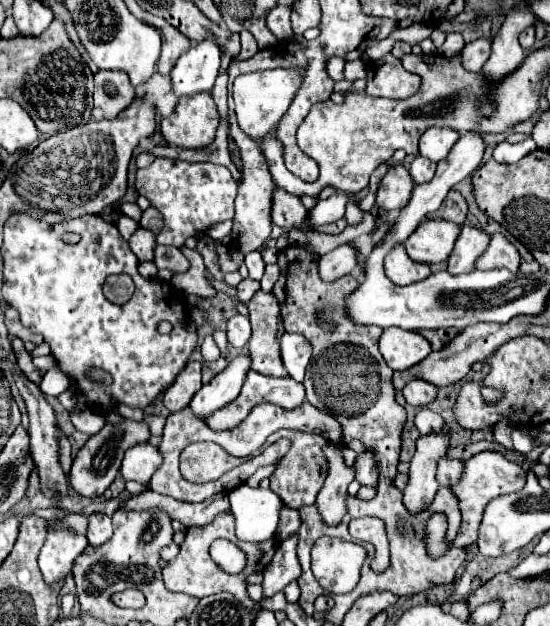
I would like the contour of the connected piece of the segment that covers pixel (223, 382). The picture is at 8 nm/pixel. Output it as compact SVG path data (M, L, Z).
M241 352L221 374L217 374L209 384L205 384L191 400L189 410L199 420L207 420L213 412L233 402L239 396L245 374L251 368L251 360L247 352Z

